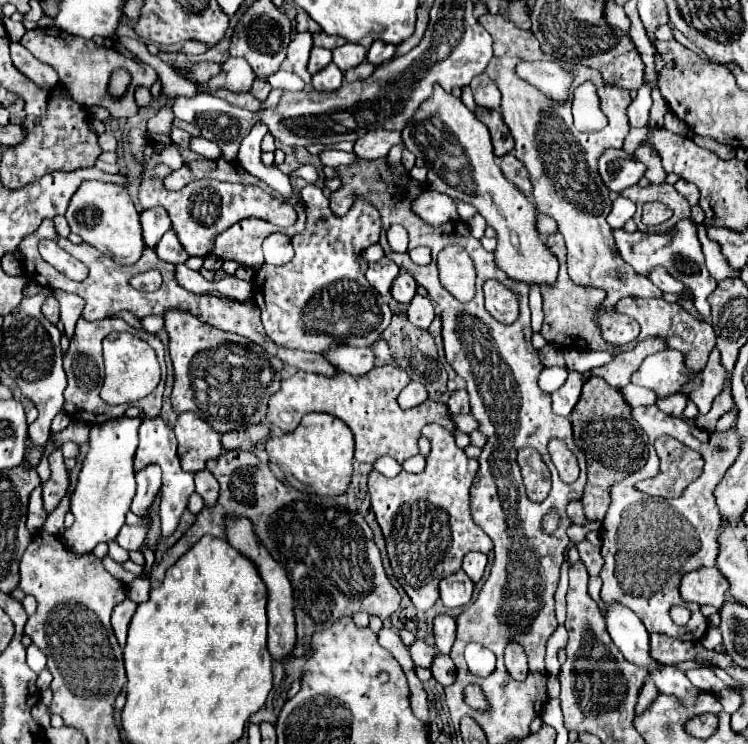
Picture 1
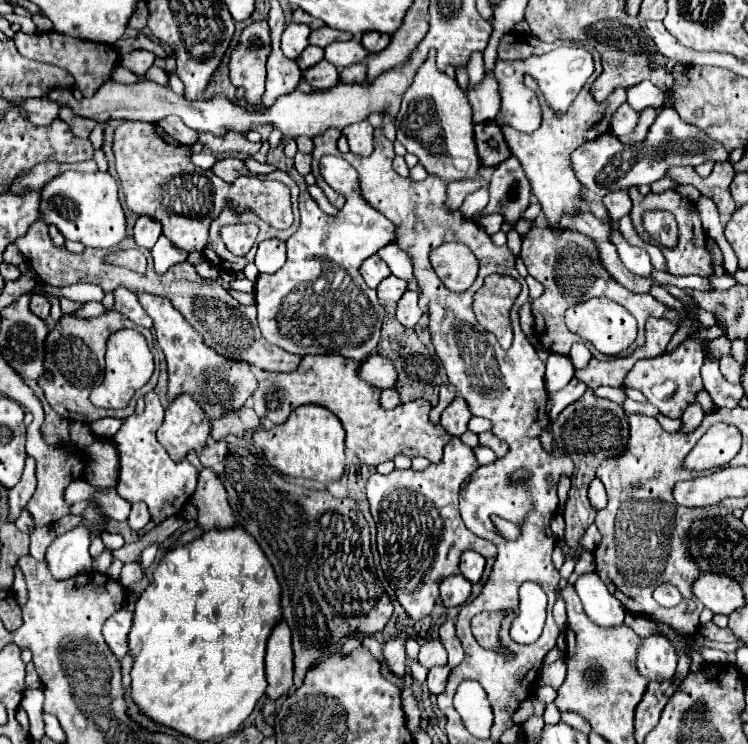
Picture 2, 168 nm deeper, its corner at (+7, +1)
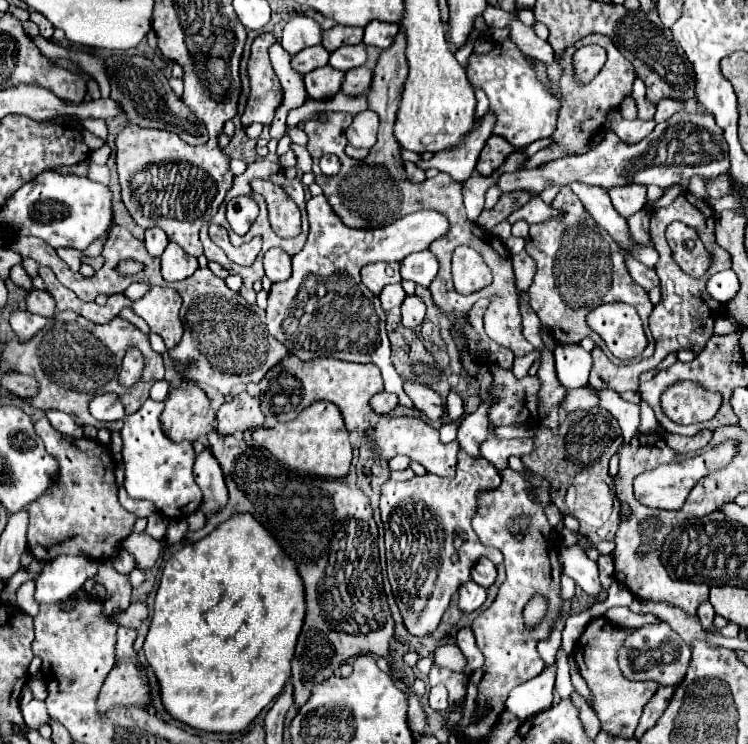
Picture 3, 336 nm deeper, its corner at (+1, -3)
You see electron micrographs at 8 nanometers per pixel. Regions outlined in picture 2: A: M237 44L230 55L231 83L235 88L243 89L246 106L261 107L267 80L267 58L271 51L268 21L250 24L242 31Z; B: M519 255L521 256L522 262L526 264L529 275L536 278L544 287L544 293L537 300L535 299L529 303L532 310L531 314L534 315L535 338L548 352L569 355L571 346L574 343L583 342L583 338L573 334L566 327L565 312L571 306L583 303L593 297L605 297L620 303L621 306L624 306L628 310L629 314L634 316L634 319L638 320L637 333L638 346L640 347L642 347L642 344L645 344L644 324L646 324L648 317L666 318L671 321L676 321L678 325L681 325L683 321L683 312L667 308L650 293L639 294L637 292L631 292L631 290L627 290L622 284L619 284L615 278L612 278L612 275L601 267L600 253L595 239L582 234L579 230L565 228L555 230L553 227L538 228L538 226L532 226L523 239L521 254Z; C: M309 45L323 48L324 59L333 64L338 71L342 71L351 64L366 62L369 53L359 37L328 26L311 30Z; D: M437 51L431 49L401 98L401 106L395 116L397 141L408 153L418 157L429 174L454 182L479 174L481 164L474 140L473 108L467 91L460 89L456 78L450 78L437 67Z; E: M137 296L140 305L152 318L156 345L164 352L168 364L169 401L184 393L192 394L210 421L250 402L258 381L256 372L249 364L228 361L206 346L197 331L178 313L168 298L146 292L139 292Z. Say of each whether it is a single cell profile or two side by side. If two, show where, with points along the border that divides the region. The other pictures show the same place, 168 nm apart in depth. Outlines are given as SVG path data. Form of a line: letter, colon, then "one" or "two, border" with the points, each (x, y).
A: one
B: one
C: two, border (353, 37), (347, 40), (332, 41), (323, 48)
D: one
E: one

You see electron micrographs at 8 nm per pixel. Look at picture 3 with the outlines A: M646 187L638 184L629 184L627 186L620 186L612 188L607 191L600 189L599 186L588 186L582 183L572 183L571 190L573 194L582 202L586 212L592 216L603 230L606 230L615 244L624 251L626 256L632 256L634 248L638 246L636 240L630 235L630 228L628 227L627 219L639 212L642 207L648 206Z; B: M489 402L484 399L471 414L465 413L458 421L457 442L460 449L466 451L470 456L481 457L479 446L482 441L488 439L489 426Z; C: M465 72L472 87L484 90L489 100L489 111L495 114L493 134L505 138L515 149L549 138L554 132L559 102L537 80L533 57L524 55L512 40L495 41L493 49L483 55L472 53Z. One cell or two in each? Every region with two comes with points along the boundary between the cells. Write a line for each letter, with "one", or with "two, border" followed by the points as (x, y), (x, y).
A: two, border (608, 191), (607, 194), (611, 205), (626, 219)
B: one
C: one

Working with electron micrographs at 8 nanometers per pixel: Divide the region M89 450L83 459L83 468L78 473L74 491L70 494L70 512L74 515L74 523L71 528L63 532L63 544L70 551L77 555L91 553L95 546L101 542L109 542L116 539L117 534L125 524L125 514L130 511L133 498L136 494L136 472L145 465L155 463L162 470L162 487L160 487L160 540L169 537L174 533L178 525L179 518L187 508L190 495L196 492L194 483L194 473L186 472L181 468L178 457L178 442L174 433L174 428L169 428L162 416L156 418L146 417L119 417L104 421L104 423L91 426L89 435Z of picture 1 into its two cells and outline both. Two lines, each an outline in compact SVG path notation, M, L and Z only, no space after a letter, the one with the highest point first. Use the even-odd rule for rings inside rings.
M124 416L91 426L89 450L70 494L70 512L75 521L62 535L63 544L77 555L91 553L97 544L115 540L126 525L125 514L130 511L136 494L134 456L142 418Z
M143 416L142 423L138 430L138 447L134 456L134 469L140 471L145 465L155 463L162 470L162 487L160 487L160 540L169 537L174 533L178 525L179 518L187 508L190 495L196 492L194 483L194 473L186 472L181 468L178 457L178 442L174 433L174 428L169 428L162 416L156 418L146 418Z

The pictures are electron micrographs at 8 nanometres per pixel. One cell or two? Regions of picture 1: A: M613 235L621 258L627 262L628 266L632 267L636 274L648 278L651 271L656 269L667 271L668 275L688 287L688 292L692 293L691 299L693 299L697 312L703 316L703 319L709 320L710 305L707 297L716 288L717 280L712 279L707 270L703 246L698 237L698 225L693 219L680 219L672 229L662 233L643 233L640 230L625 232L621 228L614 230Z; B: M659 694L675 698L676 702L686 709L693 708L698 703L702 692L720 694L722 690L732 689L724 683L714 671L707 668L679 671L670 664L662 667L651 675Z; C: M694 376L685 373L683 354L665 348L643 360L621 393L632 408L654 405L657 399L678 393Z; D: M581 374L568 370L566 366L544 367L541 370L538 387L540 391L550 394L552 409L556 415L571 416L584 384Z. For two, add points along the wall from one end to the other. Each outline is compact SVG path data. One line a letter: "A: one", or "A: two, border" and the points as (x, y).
A: one
B: two, border (685, 673), (693, 683), (702, 691)
C: two, border (630, 382), (652, 389), (660, 397)
D: two, border (568, 370), (566, 379), (558, 388), (549, 393)

